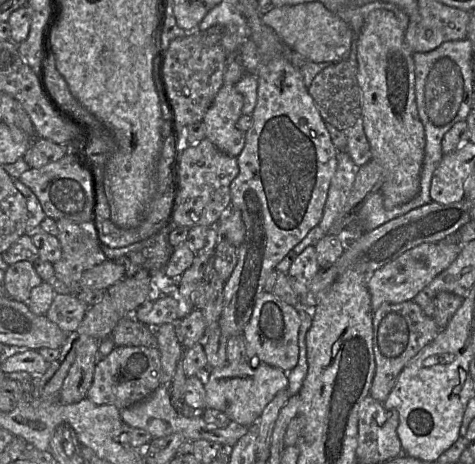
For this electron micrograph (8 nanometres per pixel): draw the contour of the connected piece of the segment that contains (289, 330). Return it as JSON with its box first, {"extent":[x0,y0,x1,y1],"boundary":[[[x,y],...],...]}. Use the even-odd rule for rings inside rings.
{"extent":[243,292,300,371],"boundary":[[[263,292],[243,332],[251,367],[256,368],[259,362],[264,362],[284,371],[293,369],[299,359],[300,324],[298,308],[280,301],[273,293]]]}

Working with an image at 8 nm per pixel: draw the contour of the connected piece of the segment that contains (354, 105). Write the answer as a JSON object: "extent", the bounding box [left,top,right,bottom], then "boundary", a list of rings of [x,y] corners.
{"extent":[308,60,362,131],"boundary":[[[348,60],[332,63],[319,72],[308,87],[308,93],[325,123],[344,131],[362,118],[360,91],[357,84],[357,68]]]}

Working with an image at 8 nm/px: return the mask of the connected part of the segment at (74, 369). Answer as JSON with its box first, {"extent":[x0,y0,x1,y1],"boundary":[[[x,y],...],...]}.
{"extent":[59,337,101,404],"boundary":[[[88,337],[77,348],[76,356],[64,380],[59,400],[64,404],[78,403],[87,397],[98,363],[98,347],[101,341]]]}

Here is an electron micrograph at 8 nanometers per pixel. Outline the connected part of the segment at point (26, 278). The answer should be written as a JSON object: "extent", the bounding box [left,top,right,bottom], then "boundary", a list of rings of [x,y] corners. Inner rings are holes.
{"extent":[5,261,43,304],"boundary":[[[19,261],[9,265],[5,271],[5,288],[10,298],[27,304],[31,291],[43,280],[37,274],[32,262]]]}

